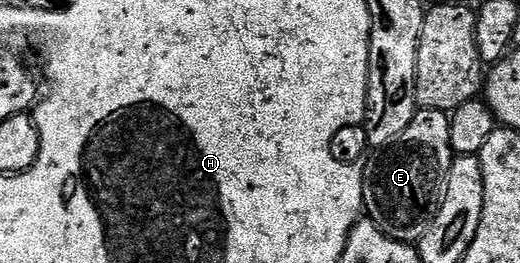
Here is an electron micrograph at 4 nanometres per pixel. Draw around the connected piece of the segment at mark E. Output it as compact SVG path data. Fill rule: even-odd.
M419 109L413 115L409 127L405 127L405 131L401 131L399 138L392 141L376 156L379 158L368 167L367 177L365 173L362 178L363 203L370 220L378 223L392 237L398 237L400 241L418 243L425 235L425 231L429 231L429 227L441 207L443 196L447 190L449 167L453 160L449 143L450 122L450 116L440 109Z

